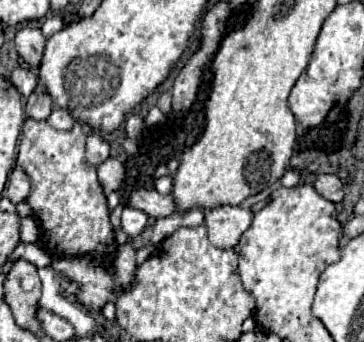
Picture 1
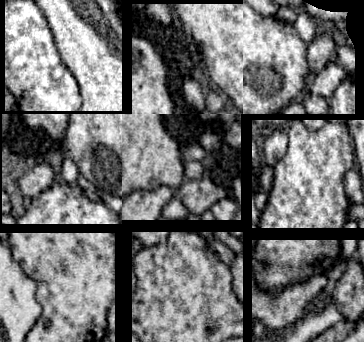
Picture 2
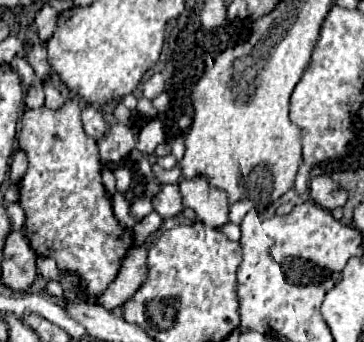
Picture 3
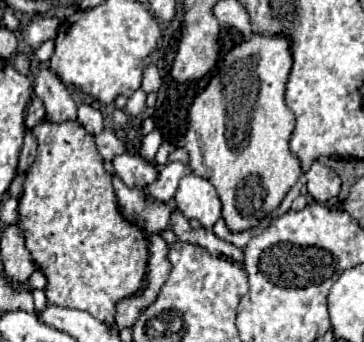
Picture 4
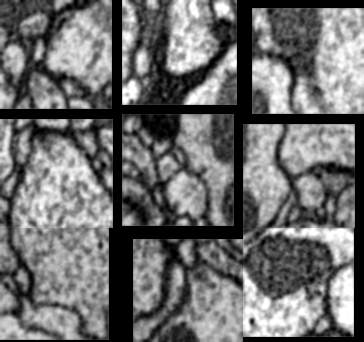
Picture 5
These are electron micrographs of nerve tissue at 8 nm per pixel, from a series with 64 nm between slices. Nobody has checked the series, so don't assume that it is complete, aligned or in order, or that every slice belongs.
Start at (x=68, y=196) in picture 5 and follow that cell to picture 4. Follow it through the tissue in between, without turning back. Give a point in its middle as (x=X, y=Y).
(x=92, y=258)

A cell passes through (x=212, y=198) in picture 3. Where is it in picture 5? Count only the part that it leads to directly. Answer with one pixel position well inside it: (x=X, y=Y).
(x=185, y=193)

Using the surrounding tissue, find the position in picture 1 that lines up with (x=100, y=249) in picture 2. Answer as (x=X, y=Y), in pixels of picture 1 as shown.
(x=257, y=244)

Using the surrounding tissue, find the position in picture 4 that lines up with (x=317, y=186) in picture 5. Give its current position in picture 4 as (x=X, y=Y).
(x=326, y=176)

